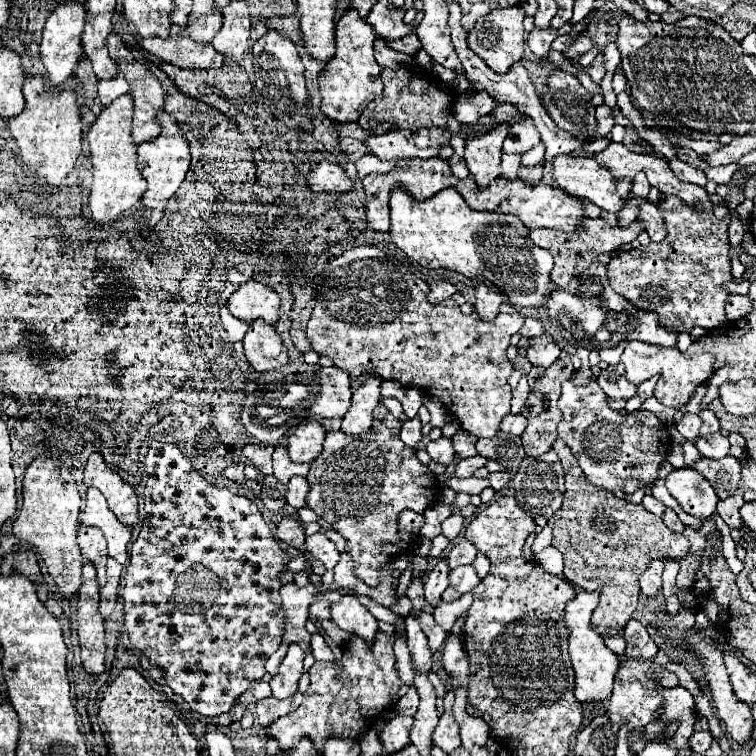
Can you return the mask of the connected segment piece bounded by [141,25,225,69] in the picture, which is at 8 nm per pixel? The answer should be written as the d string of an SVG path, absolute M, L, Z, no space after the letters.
M175 25L171 27L169 39L141 39L141 45L145 51L181 69L219 69L225 63L225 57L213 45L201 45L191 37L181 37L175 33Z

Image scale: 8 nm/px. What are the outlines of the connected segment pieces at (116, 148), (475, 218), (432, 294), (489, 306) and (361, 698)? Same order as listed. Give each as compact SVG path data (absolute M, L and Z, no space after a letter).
M121 95L101 111L87 133L95 169L89 207L85 207L89 209L89 225L109 225L109 221L117 221L117 215L131 211L145 193L145 179L137 169L137 147L131 139L131 121L133 99L129 95Z
M395 187L389 199L391 209L391 239L405 251L407 257L429 269L451 269L469 279L483 277L509 301L509 295L517 297L523 307L538 307L545 304L551 291L549 273L553 269L553 257L533 245L529 229L513 215L473 211L457 189L449 187L437 195L417 201Z
M433 281L431 291L427 295L427 301L429 303L441 303L441 301L449 299L453 293L457 293L457 287L451 285L449 281Z
M477 283L475 287L475 311L479 315L479 319L483 321L493 321L499 313L499 305L503 303L503 299L485 283Z
M379 631L373 647L353 635L337 663L315 663L309 671L311 685L303 695L303 703L269 727L269 733L279 741L279 747L289 749L297 745L303 735L311 737L317 749L323 749L329 735L357 739L361 729L367 729L381 713L393 709L409 689L395 669L393 643L395 633Z

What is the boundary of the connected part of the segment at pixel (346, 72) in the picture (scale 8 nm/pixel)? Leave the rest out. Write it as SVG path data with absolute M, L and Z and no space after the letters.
M349 9L337 23L335 29L335 57L329 59L317 79L321 91L321 111L335 123L353 123L369 105L369 101L377 99L383 93L381 83L381 67L373 57L373 41L375 31L357 15L355 9Z

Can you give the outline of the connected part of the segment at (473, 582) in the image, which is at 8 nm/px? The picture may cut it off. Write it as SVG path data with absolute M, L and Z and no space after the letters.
M463 565L457 569L449 571L449 583L459 591L459 593L469 593L479 585L479 577L471 565Z

